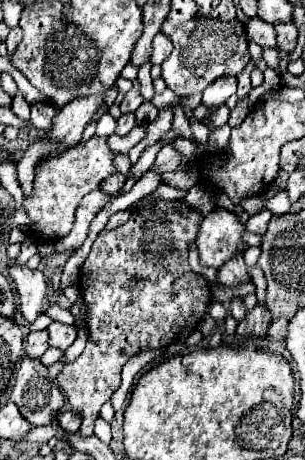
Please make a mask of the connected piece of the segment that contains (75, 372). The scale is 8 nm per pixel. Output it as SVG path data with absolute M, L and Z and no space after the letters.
M144 200L124 226L98 234L78 282L80 296L88 306L88 342L84 352L56 378L72 410L82 418L82 436L94 434L100 408L118 390L122 366L132 356L184 342L202 322L212 292L208 282L188 264L188 244L196 240L200 222L200 212L190 210L188 216L182 216L174 200Z

